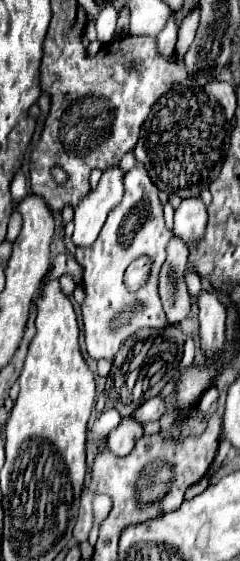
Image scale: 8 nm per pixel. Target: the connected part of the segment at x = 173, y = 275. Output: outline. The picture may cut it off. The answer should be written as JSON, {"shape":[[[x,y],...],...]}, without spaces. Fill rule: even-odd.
{"shape":[[[173,236],[167,244],[167,260],[159,272],[157,292],[171,324],[179,324],[183,318],[187,318],[191,308],[191,296],[185,284],[187,254],[187,244],[179,236]]]}

